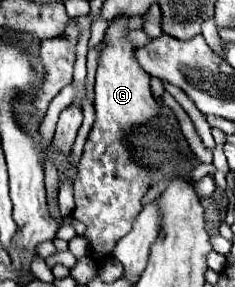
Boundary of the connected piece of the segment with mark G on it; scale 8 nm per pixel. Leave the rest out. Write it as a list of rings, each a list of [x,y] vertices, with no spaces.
[[[129,16],[113,18],[105,30],[105,42],[99,52],[99,68],[95,80],[95,110],[97,118],[85,142],[75,184],[73,216],[87,224],[85,238],[99,254],[109,254],[113,246],[131,230],[133,218],[141,212],[141,198],[149,188],[149,174],[141,170],[127,150],[127,132],[133,126],[145,124],[157,116],[157,102],[151,94],[149,72],[137,62],[135,46],[129,42]]]

